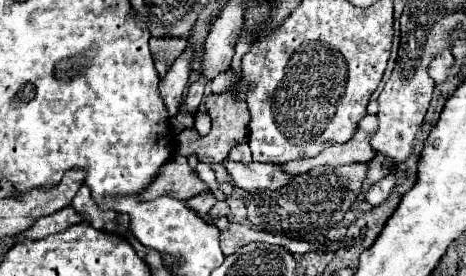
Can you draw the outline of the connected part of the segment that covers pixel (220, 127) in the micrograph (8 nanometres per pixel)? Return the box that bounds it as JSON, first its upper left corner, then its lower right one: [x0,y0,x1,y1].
[176,80,250,164]

